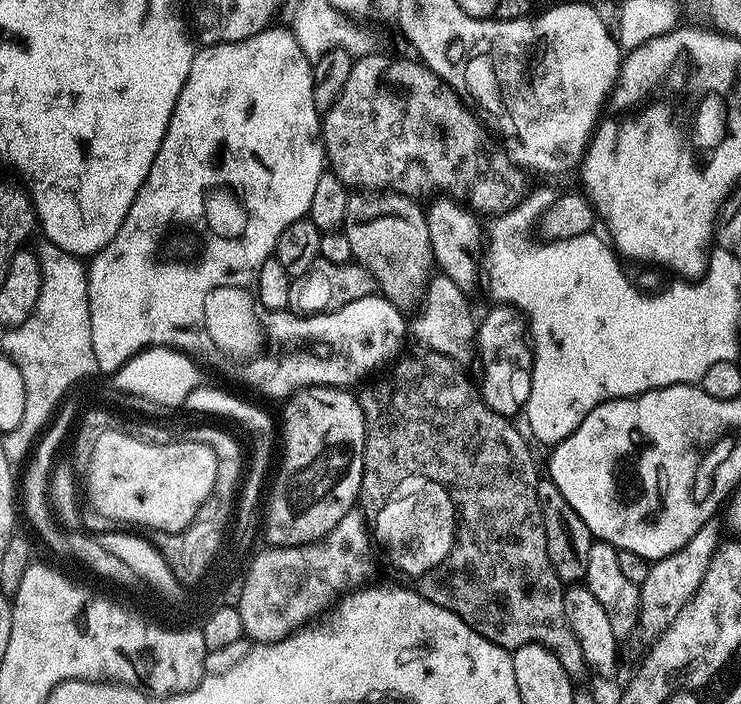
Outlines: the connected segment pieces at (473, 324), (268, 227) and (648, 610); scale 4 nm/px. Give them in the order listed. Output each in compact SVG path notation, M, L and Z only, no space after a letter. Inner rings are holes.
M443 274L433 275L425 292L425 299L419 309L420 316L410 322L410 332L416 335L417 345L423 346L427 351L437 352L446 358L455 360L461 366L468 366L474 360L476 347L477 317L472 317L472 308L468 305L469 297L450 278Z
M266 27L245 40L200 46L193 51L186 86L182 86L182 94L178 94L174 114L170 114L162 146L158 146L158 154L154 158L154 166L150 166L150 174L146 174L146 182L142 182L130 206L130 214L126 214L122 226L118 226L118 234L114 234L114 238L110 238L110 242L106 242L104 249L91 257L87 265L90 334L96 336L96 357L104 363L104 368L121 366L126 360L151 347L175 348L193 358L204 356L210 367L217 368L230 379L237 380L240 384L249 384L262 395L273 396L280 402L291 396L297 388L309 388L312 384L329 384L331 388L348 388L356 383L359 385L365 379L363 376L367 372L375 373L375 368L391 352L401 351L399 348L404 340L404 332L406 336L405 313L393 306L385 296L373 294L358 298L358 302L350 302L350 306L342 306L336 312L322 312L311 318L301 318L288 310L271 312L256 297L258 270L262 270L262 262L273 259L278 234L282 234L282 230L286 230L290 222L298 222L307 217L310 201L318 186L318 178L326 171L322 114L314 106L313 61L308 60L302 46L298 46L298 38L292 33L291 27L276 27Z
M709 522L682 546L682 550L674 550L666 558L655 561L652 564L650 575L646 582L640 584L640 618L639 623L657 624L657 629L663 630L668 627L674 618L678 618L678 610L690 602L690 598L702 586L702 578L706 578L706 566L710 566L710 558L714 558L717 548L722 543L720 528L716 522Z

